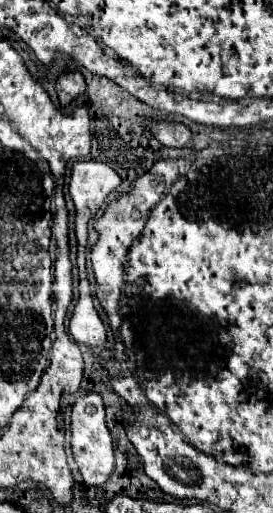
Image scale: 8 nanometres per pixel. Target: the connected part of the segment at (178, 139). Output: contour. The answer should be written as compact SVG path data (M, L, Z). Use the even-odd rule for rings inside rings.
M149 122L147 124L153 136L169 148L185 148L191 142L191 130L185 124L171 124L171 122Z

